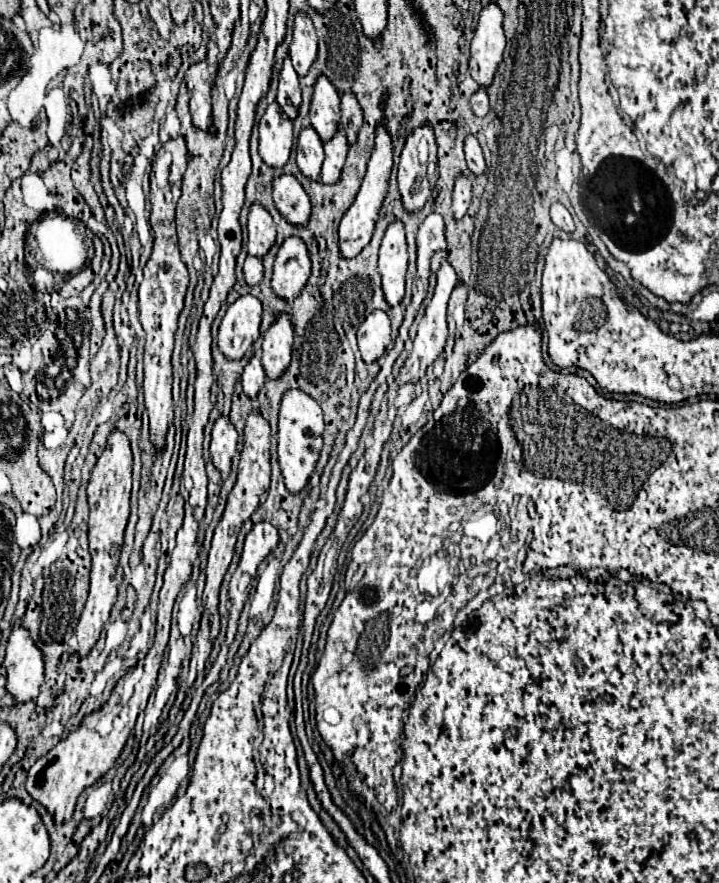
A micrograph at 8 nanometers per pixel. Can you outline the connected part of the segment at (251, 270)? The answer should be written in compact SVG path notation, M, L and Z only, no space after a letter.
M248 256L244 262L244 278L248 286L254 286L262 280L262 260L256 256Z

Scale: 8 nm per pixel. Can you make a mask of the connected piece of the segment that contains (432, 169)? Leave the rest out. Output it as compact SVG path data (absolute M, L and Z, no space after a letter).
M422 124L418 126L408 138L400 154L400 166L398 166L398 188L402 194L404 208L408 212L416 212L424 206L428 196L432 194L432 188L438 180L438 166L436 166L436 136L432 124Z

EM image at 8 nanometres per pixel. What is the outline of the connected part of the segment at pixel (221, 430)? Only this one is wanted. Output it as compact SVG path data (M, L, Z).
M220 416L212 426L212 440L210 440L210 456L220 472L230 470L232 456L236 454L236 440L238 434L234 424L230 422L228 416Z

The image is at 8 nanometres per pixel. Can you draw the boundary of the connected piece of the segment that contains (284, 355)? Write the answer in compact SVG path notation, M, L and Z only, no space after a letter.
M280 312L276 320L264 334L262 342L262 366L268 378L278 378L284 374L290 362L294 342L294 326L288 312Z

